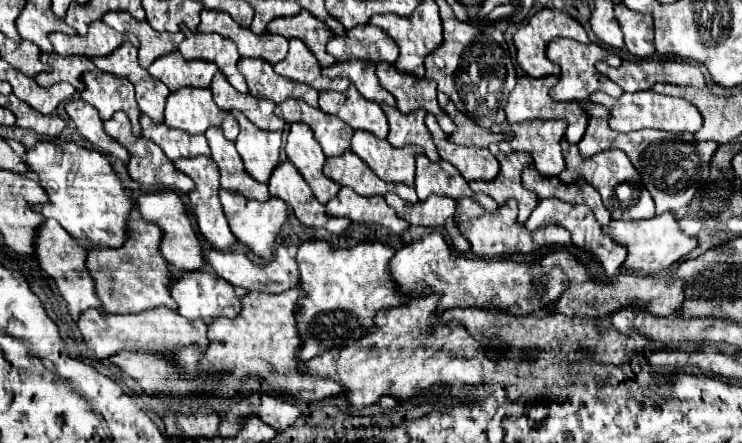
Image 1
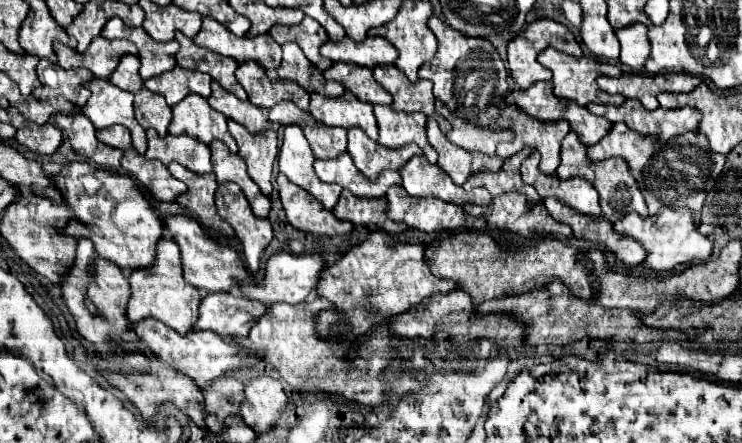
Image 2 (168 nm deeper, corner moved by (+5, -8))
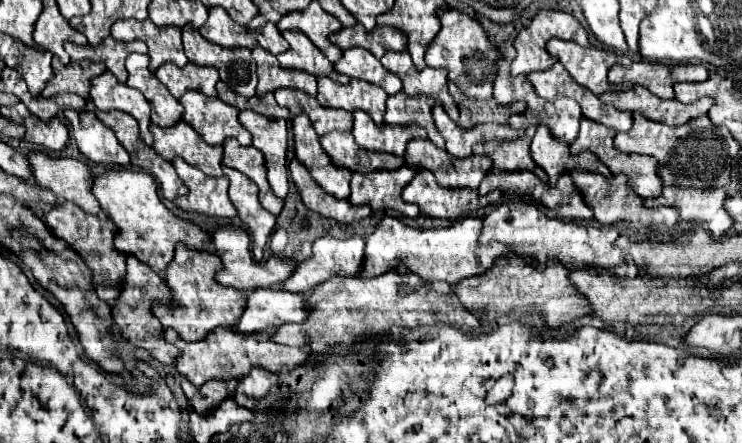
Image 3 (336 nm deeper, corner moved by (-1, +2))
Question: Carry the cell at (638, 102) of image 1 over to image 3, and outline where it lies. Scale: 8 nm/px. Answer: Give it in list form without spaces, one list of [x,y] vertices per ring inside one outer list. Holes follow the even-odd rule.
[[[634,86],[628,92],[606,92],[600,96],[600,100],[606,104],[614,104],[618,110],[642,112],[646,118],[668,126],[680,126],[702,114],[708,114],[710,106],[714,104],[710,98],[700,98],[692,104],[682,104],[678,100],[662,100],[644,86]]]

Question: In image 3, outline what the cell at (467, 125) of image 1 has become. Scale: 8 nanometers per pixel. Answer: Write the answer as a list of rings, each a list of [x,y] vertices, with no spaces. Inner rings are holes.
[[[448,82],[448,88],[450,88],[450,94],[454,96],[454,100],[456,100],[458,108],[460,108],[458,124],[462,128],[472,128],[474,124],[480,124],[480,122],[486,122],[486,120],[490,120],[490,122],[506,122],[516,112],[514,104],[502,106],[494,98],[492,100],[468,98],[458,90],[458,86],[454,82]]]

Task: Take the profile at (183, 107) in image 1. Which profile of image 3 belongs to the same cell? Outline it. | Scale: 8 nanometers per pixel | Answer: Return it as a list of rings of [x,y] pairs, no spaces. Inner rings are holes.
[[[186,92],[180,98],[184,106],[182,120],[190,124],[206,144],[222,146],[226,138],[236,138],[242,146],[252,144],[250,132],[240,124],[238,110],[218,98],[202,96],[202,92]]]

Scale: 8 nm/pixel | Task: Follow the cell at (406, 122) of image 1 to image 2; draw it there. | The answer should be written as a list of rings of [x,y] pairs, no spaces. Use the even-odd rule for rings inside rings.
[[[374,106],[374,116],[378,120],[380,138],[378,142],[388,148],[402,148],[416,142],[430,164],[436,164],[436,150],[426,140],[426,116],[420,112],[394,112],[388,106]]]

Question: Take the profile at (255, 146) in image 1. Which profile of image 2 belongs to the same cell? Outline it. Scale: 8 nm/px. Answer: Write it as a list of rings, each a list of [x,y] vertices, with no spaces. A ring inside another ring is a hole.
[[[228,120],[228,130],[238,144],[238,156],[246,162],[248,174],[260,186],[262,194],[272,192],[272,166],[278,154],[278,138],[274,130],[252,134],[242,124]]]

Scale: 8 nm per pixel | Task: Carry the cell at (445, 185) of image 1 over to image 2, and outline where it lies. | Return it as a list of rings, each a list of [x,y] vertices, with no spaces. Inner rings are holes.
[[[412,156],[408,160],[408,166],[400,170],[400,176],[402,186],[410,196],[434,196],[460,206],[468,202],[468,194],[460,186],[456,186],[442,168],[428,164],[424,156]]]

